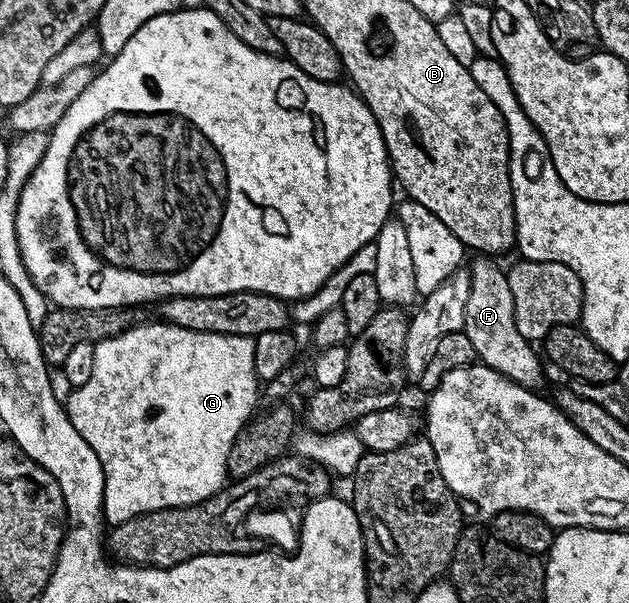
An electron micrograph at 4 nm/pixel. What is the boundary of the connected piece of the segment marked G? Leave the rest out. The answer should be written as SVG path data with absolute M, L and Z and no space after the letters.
M163 320L155 321L131 326L110 340L95 343L96 359L90 380L75 387L66 398L74 428L82 432L82 440L102 460L104 520L112 526L155 510L193 506L224 489L230 478L230 448L253 417L256 396L258 400L253 339L194 332Z

